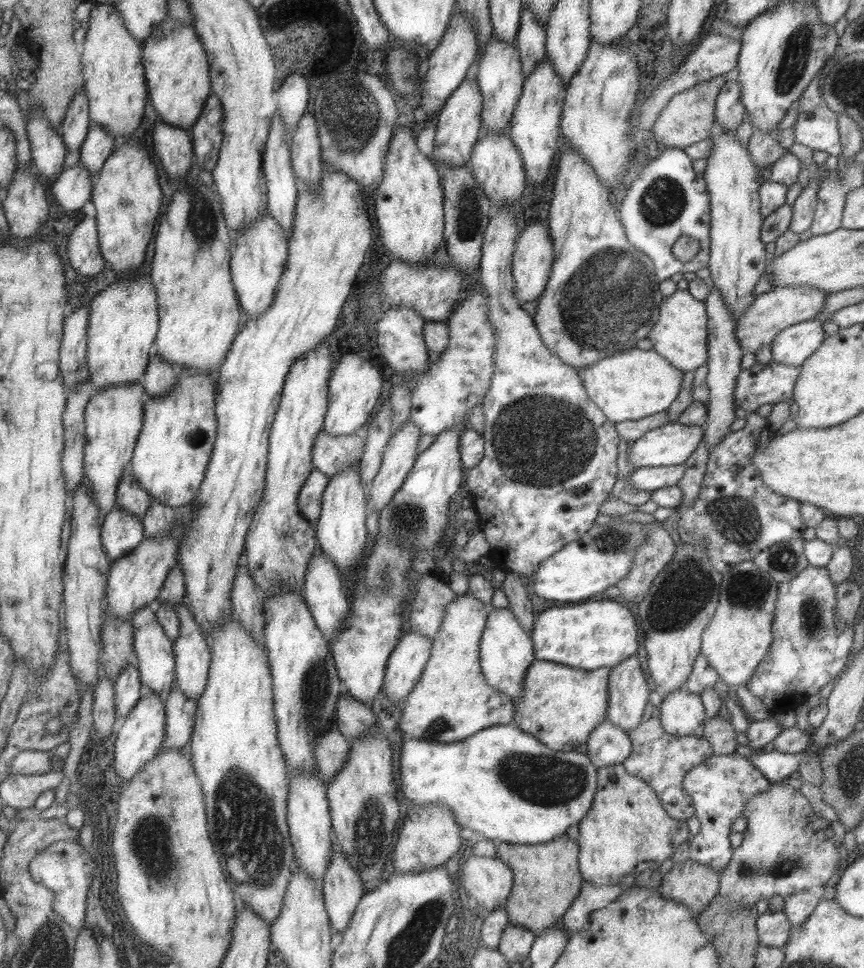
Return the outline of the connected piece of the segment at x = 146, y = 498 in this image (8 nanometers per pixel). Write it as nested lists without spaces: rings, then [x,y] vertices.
[[[130,471],[124,472],[118,481],[116,492],[116,504],[128,512],[144,516],[152,502],[151,494],[142,488],[142,485],[131,475]]]

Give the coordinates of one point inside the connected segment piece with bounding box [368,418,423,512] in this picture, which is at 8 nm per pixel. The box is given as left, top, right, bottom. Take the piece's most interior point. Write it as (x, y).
(399, 457)

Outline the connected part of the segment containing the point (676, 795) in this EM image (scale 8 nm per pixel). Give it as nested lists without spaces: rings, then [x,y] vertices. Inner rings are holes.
[[[648,701],[642,720],[637,727],[627,731],[633,744],[630,756],[622,763],[625,769],[632,775],[644,779],[658,795],[666,812],[678,821],[688,821],[695,814],[691,796],[683,787],[684,775],[697,764],[713,755],[712,745],[702,736],[695,733],[688,736],[675,737],[668,734],[660,722],[654,722],[658,718],[658,707]]]

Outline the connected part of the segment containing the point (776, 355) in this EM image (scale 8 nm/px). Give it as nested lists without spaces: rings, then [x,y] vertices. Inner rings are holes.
[[[805,320],[781,330],[770,345],[772,360],[776,364],[801,366],[809,356],[816,352],[827,337],[823,321]]]

